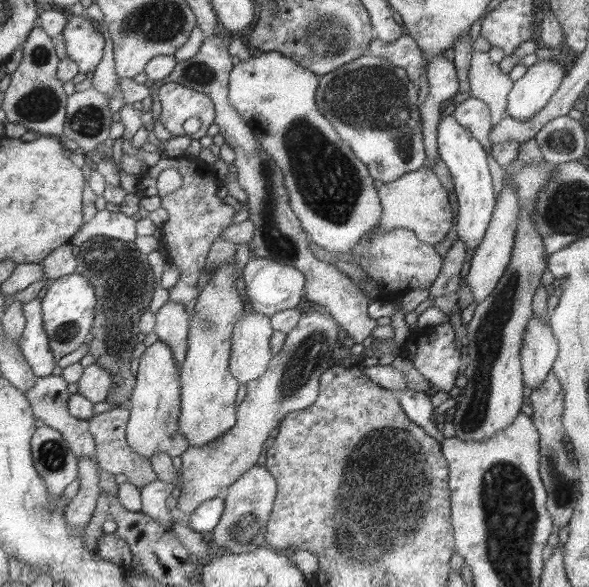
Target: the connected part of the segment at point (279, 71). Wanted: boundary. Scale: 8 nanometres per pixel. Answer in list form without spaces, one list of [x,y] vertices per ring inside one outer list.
[[[264,52],[259,57],[252,56],[250,60],[233,66],[229,75],[229,99],[245,122],[253,128],[253,134],[260,140],[262,147],[281,168],[290,204],[300,217],[302,228],[309,234],[309,239],[322,250],[336,254],[349,253],[366,234],[379,227],[382,218],[381,199],[369,168],[357,158],[353,148],[341,138],[332,121],[317,106],[319,85],[320,77],[308,68],[280,52]]]

